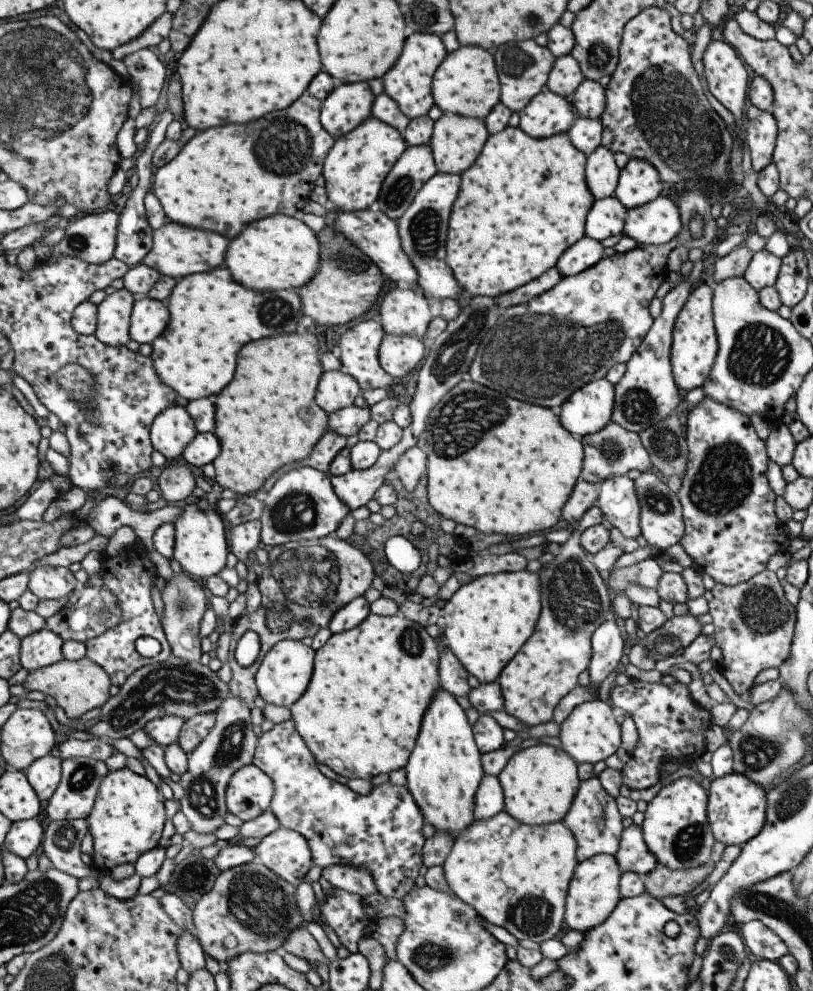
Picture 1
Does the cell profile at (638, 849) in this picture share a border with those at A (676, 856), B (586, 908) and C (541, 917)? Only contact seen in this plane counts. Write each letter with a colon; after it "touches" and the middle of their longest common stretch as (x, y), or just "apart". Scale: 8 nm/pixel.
A: touches (646, 846)
B: touches (616, 864)
C: apart

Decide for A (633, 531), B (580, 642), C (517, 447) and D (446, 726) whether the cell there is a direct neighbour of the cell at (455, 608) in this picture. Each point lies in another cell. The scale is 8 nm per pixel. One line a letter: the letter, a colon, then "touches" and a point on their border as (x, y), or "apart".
A: apart
B: touches (532, 629)
C: apart
D: apart

